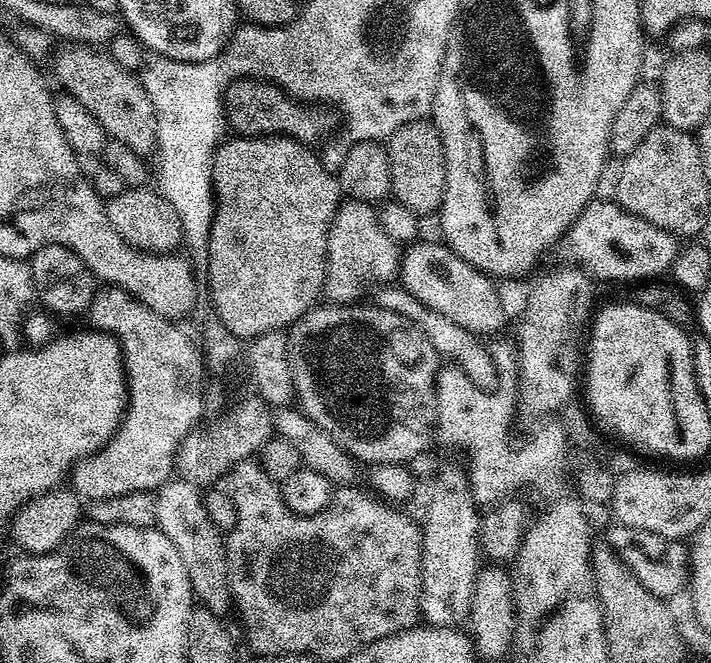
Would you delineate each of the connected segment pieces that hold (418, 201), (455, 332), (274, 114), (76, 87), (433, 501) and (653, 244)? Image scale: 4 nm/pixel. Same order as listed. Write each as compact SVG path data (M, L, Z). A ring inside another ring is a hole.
M431 119L406 122L386 141L390 158L391 199L418 217L439 213L442 194L446 190L446 162L442 138Z
M380 286L375 292L375 307L385 308L394 314L402 314L407 320L412 320L422 330L422 334L430 338L430 346L434 346L437 357L444 359L445 356L446 359L452 360L448 362L455 362L468 375L470 382L474 382L474 386L482 389L489 387L488 376L495 377L497 370L492 361L491 351L485 345L483 348L482 345L476 344L480 342L473 333L458 326L458 322L450 322L450 318L444 317L443 314L422 306L422 302L418 302L418 298L414 298L414 294L410 294L402 286Z
M251 78L236 80L224 91L224 119L237 136L289 136L291 140L309 146L327 141L333 135L331 132L338 128L338 116L331 107L316 107L295 100L277 84Z
M68 44L56 56L52 68L56 71L59 87L69 92L98 122L102 122L102 130L118 142L126 142L130 150L134 150L145 158L151 157L156 150L156 131L158 122L154 114L154 106L150 103L150 94L146 94L136 72L127 72L107 51L97 50L86 44Z
M463 467L442 469L432 484L422 519L420 614L433 628L454 628L467 621L472 609L476 573L482 567L481 519L482 512L472 496L467 471Z
M593 199L592 203L586 205L582 214L568 227L562 241L565 261L573 265L582 266L589 276L600 280L632 280L631 282L643 282L653 278L660 278L671 269L674 258L678 251L677 237L671 232L662 230L634 214L630 214L615 199L600 200Z

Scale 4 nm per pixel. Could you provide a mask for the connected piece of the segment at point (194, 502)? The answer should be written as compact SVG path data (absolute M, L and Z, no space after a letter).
M173 478L167 480L162 487L155 489L154 495L158 506L155 527L159 528L162 534L166 534L166 538L170 538L170 542L174 542L174 546L178 546L178 555L181 556L183 564L186 565L186 574L190 578L193 597L203 607L209 608L215 616L227 617L227 612L231 613L234 605L232 587L228 581L228 559L224 549L225 537L220 529L214 526L214 522L210 522L210 514L204 505L201 489L183 478Z

